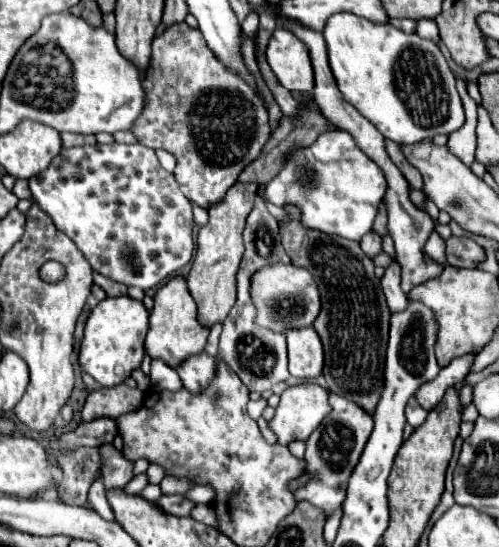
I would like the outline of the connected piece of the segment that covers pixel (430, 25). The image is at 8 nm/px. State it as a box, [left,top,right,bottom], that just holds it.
[416,20,440,42]

